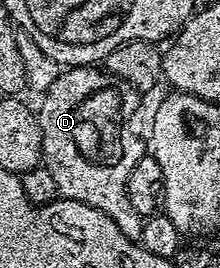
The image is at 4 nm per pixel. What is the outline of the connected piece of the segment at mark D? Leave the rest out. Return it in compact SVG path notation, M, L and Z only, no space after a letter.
M71 66L66 70L60 71L59 77L53 82L53 86L49 86L49 90L42 93L41 100L43 105L37 108L39 125L41 126L41 138L43 139L43 159L42 167L49 170L49 174L53 174L54 180L57 181L57 190L60 197L64 200L76 200L85 206L93 206L97 210L101 210L101 214L105 214L109 218L113 218L113 222L117 222L117 230L121 230L121 234L125 234L125 238L138 242L141 238L141 226L145 219L141 214L137 214L137 210L133 210L133 202L129 202L129 194L127 193L127 183L129 182L129 174L133 174L133 166L137 166L137 162L145 155L145 140L139 137L137 129L131 125L131 119L135 116L135 111L139 108L139 99L141 93L139 89L134 88L129 82L125 82L121 78L112 76L110 72L99 66Z

